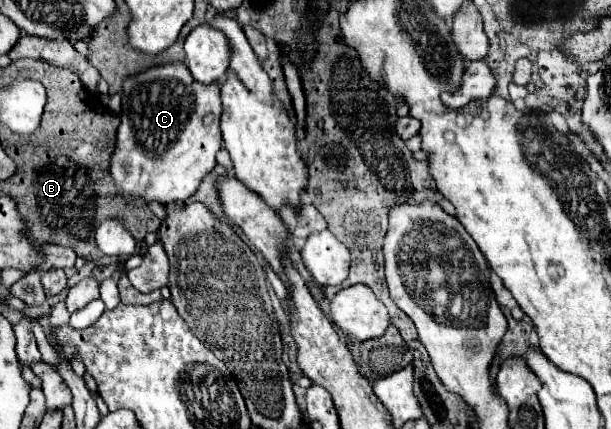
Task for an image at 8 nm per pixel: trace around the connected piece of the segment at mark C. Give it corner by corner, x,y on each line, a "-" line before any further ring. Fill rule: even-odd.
183,63
153,67
137,77
127,79
123,83
123,115
121,125
117,129
117,143
109,169
111,179
119,191
117,195
127,205
137,199
159,205
189,199
197,191
201,179
209,171
213,171
215,155
223,147
219,117
221,117
219,85
197,83

